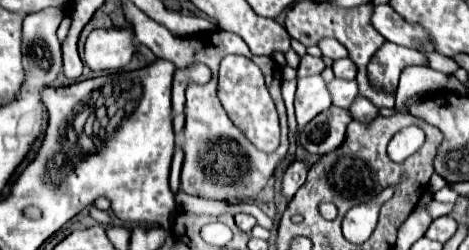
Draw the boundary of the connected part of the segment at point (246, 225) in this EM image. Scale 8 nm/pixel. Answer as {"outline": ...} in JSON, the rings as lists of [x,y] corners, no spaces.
{"outline":[[[237,213],[237,215],[235,215],[235,223],[237,223],[237,227],[239,227],[241,231],[245,231],[245,233],[249,233],[249,231],[257,225],[255,217],[253,217],[253,215],[247,215],[247,213]]]}

